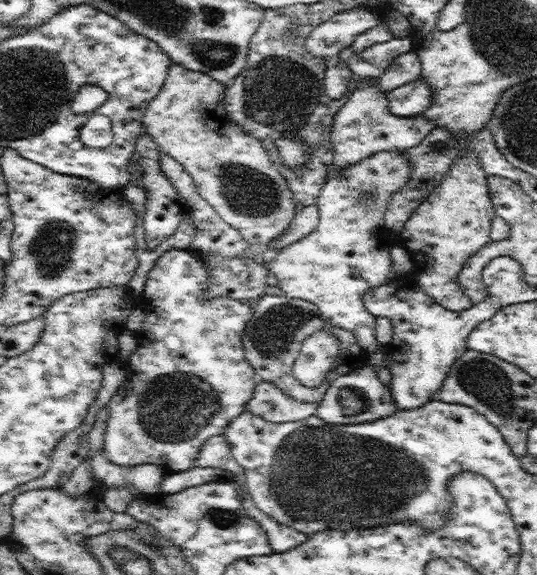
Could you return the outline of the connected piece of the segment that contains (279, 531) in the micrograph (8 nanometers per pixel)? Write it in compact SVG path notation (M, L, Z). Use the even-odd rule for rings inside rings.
M217 434L217 436L211 436L211 438L207 438L203 444L201 444L201 450L199 450L199 454L197 454L197 458L193 460L193 468L195 466L199 466L199 468L221 468L221 470L227 470L227 472L231 472L233 474L233 482L237 482L239 484L239 488L243 490L241 492L241 506L245 508L245 512L247 512L247 516L251 516L253 520L257 520L259 524L261 524L261 530L265 532L265 536L269 538L269 546L271 546L271 550L273 550L273 554L279 554L279 552L285 552L285 550L293 550L297 544L303 544L305 540L309 540L309 536L305 536L305 534L301 534L301 532L297 532L297 530L293 530L293 528L289 528L289 526L285 526L285 524L277 524L273 518L269 518L269 516L265 516L265 512L261 512L257 506L255 506L255 502L251 500L251 496L249 496L249 492L247 492L247 486L245 486L245 478L243 478L243 468L235 462L235 458L231 456L231 450L229 450L229 444L227 444L227 440L225 440L225 436L223 434Z

